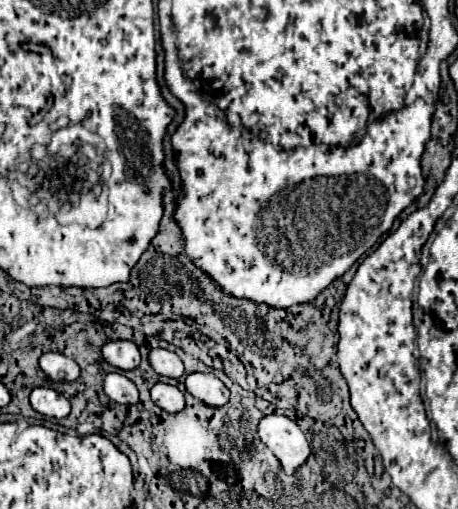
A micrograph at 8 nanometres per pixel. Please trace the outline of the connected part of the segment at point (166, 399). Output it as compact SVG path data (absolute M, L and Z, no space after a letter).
M156 383L152 389L150 389L150 395L152 395L152 401L162 407L166 413L180 413L184 407L186 407L186 399L184 399L184 393L172 385L166 385L166 383Z

